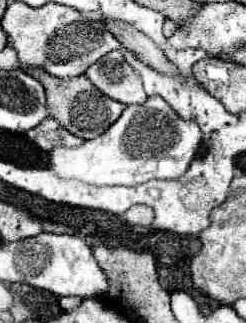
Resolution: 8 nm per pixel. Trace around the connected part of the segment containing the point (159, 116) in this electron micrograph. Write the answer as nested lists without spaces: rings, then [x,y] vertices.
[[[152,96],[144,104],[138,106],[126,106],[122,116],[98,138],[84,142],[78,148],[56,148],[50,152],[50,170],[54,170],[60,178],[78,178],[94,186],[136,186],[140,182],[148,182],[152,178],[164,178],[174,180],[180,178],[190,162],[196,158],[202,142],[202,132],[198,124],[192,120],[182,120],[170,106],[164,104],[162,96]]]

